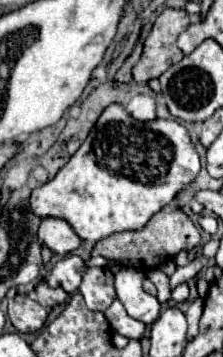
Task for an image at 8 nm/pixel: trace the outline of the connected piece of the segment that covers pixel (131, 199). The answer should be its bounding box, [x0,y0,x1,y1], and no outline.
[30,105,200,241]

